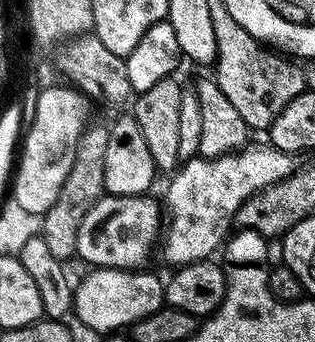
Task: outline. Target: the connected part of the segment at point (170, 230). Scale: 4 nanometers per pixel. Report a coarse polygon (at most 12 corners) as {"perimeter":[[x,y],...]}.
{"perimeter":[[250,143],[172,173],[159,256],[207,260],[237,211],[299,167]]}

